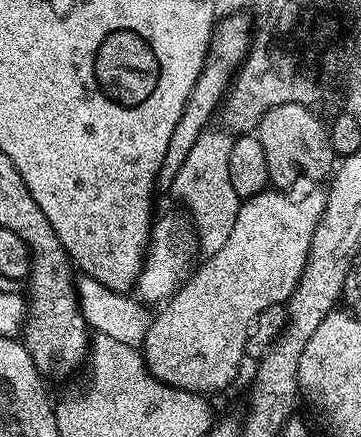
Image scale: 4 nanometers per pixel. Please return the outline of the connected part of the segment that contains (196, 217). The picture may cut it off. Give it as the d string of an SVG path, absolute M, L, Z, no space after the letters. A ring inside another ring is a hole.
M206 128L195 140L195 144L187 154L187 159L180 166L179 173L172 185L172 197L183 202L189 210L198 245L205 252L223 248L223 240L231 236L231 228L235 224L235 216L239 216L239 208L243 201L231 184L231 148L234 135L224 129Z

